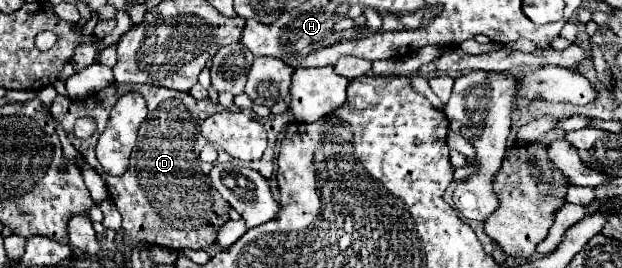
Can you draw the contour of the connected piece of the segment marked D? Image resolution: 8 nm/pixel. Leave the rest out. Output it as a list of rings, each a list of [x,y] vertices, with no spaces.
[[[112,84],[96,97],[100,104],[112,108],[120,96],[130,91],[142,94],[148,104],[148,118],[140,128],[130,162],[130,166],[138,166],[138,174],[134,170],[126,170],[122,176],[104,174],[98,158],[94,156],[98,134],[94,134],[95,142],[78,138],[70,138],[70,142],[76,150],[84,152],[88,164],[104,178],[110,198],[122,214],[122,228],[126,234],[124,242],[130,248],[136,242],[150,242],[172,250],[208,248],[214,244],[222,224],[228,222],[230,206],[210,186],[208,172],[212,170],[212,164],[204,164],[200,160],[200,150],[208,144],[200,136],[200,124],[204,118],[220,112],[222,106],[212,104],[210,100],[198,102],[190,94],[180,94],[153,84]]]

